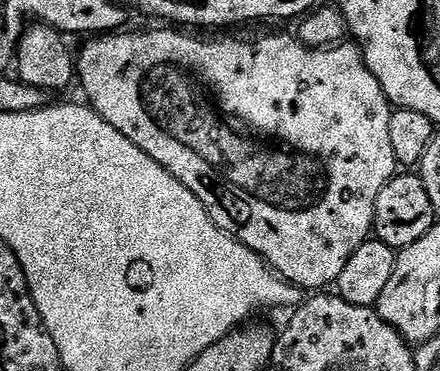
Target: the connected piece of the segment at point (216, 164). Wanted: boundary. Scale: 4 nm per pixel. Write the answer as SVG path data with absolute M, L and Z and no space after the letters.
M183 29L163 30L167 31L135 31L132 35L111 33L88 38L84 42L87 44L77 51L77 83L87 94L86 102L102 119L109 121L117 133L125 133L125 137L129 137L141 153L149 153L157 165L177 177L177 181L181 181L181 185L185 185L185 189L201 201L211 220L221 230L258 253L275 274L307 293L319 293L330 288L327 287L330 283L331 286L338 284L341 269L345 269L349 257L361 249L365 240L372 238L377 196L397 173L393 145L389 141L389 117L393 108L377 77L369 73L362 51L351 41L330 47L327 51L314 51L294 34L267 35L256 43L246 43L243 39L198 39L195 36L198 34Z

